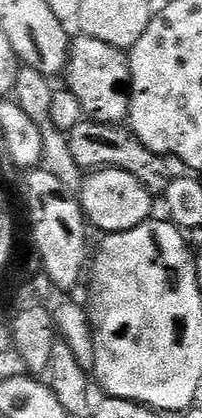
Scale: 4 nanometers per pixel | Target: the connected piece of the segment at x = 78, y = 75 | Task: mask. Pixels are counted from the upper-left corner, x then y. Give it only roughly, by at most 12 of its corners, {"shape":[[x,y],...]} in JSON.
{"shape":[[79,34],[65,86],[93,122],[130,114],[130,57]]}

